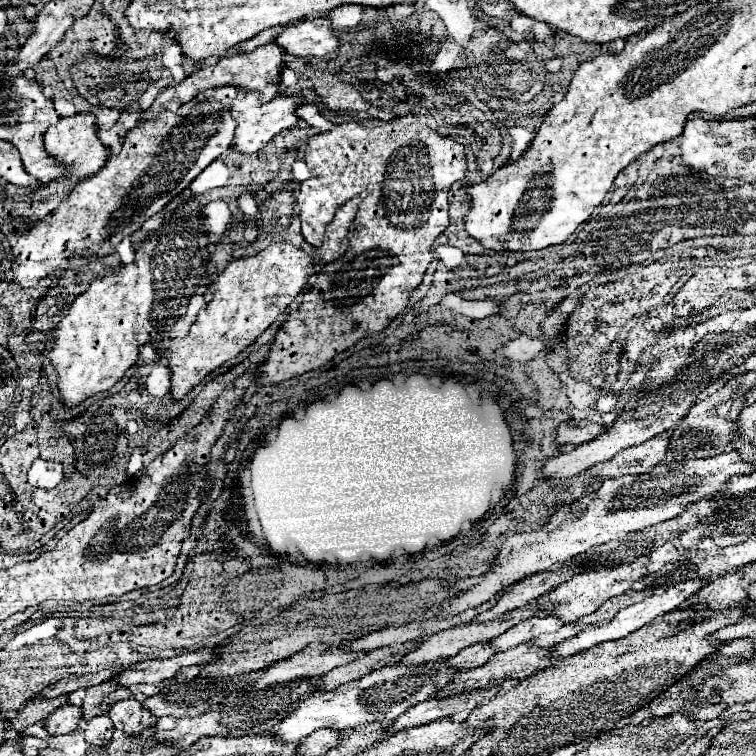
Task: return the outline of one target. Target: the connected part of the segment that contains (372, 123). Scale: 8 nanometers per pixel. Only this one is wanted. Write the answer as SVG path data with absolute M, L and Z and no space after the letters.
M407 112L389 122L379 118L339 122L329 132L309 136L305 162L311 170L311 180L301 182L297 192L297 212L303 238L311 246L321 246L325 224L333 220L335 210L341 204L361 194L363 190L359 188L367 188L371 176L387 172L387 160L391 160L391 172L395 172L395 176L387 176L387 184L383 184L383 216L387 216L387 220L431 220L431 204L435 204L435 208L447 208L447 192L451 184L461 180L467 170L463 144L455 144L453 140L451 160L451 138L441 136L423 124L415 112Z

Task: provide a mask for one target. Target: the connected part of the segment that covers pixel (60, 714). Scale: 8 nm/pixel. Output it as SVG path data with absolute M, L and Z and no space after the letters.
M65 704L63 708L57 708L51 712L47 720L43 720L43 728L49 732L49 736L61 736L67 732L73 732L81 720L81 708L73 704Z

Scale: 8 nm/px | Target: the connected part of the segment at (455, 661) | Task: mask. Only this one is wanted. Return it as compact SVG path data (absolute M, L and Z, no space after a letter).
M475 644L475 646L469 646L465 648L463 652L447 658L447 662L451 664L451 668L455 670L469 670L475 668L475 666L482 666L489 660L489 656L493 656L495 650L487 648L485 644Z

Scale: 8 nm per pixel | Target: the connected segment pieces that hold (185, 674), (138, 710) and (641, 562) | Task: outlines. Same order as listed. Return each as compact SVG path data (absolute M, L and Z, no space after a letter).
M192 665L189 667L182 668L175 676L175 680L178 683L187 683L192 679L196 678L202 667L199 665Z
M133 698L113 704L109 708L107 716L113 720L117 730L123 730L129 736L137 736L141 730L151 728L155 724L155 720L157 720L141 706L141 702L133 700Z
M643 556L631 564L621 564L621 566L603 568L603 570L589 570L585 574L579 572L579 576L571 576L571 580L565 580L559 588L553 588L551 592L539 596L539 600L533 600L533 602L539 608L543 608L543 612L547 612L547 614L555 612L565 624L569 624L585 614L591 614L603 600L607 600L611 596L619 596L619 594L627 592L629 588L633 588L645 574L649 574L647 564L649 564L649 558Z

